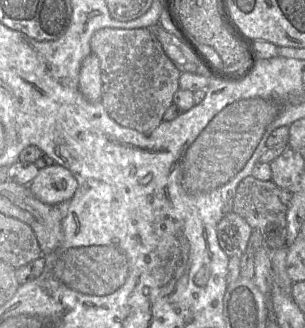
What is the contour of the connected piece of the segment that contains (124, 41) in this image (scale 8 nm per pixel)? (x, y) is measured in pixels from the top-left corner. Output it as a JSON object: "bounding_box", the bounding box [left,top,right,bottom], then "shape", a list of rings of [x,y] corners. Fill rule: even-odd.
{"bounding_box":[90,28,181,134],"shape":[[[109,28],[96,31],[90,47],[100,61],[102,78],[101,103],[119,125],[150,134],[163,121],[173,96],[180,89],[181,72],[165,54],[161,43],[150,28]]]}

